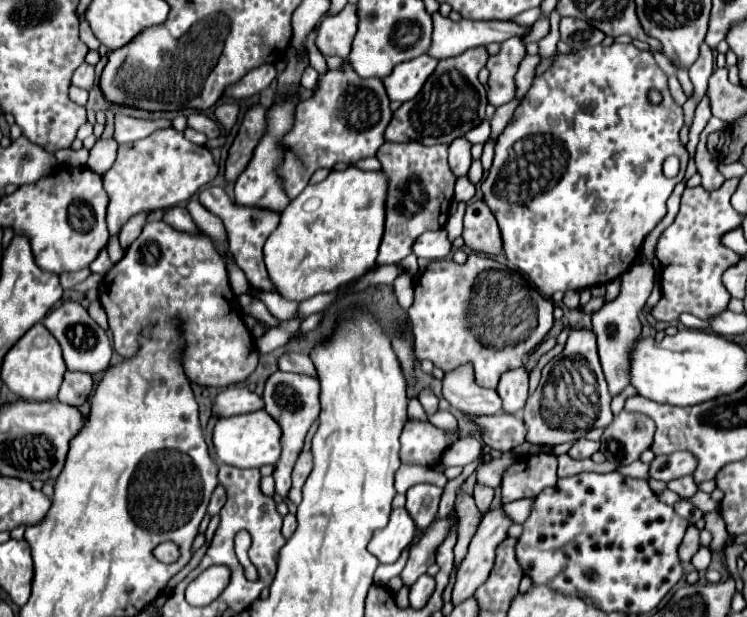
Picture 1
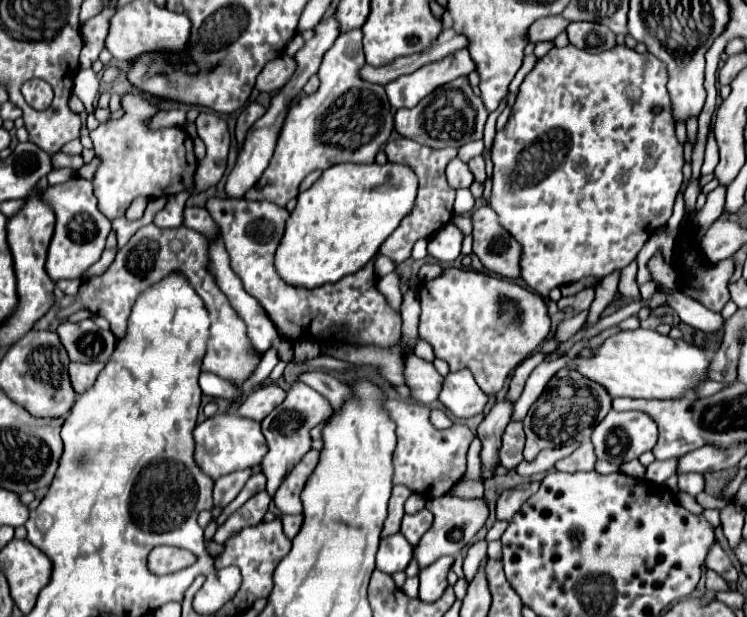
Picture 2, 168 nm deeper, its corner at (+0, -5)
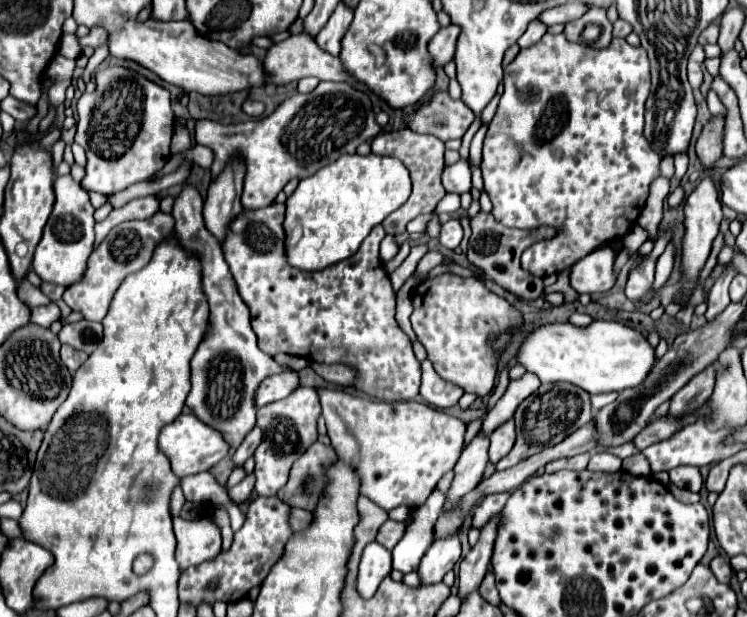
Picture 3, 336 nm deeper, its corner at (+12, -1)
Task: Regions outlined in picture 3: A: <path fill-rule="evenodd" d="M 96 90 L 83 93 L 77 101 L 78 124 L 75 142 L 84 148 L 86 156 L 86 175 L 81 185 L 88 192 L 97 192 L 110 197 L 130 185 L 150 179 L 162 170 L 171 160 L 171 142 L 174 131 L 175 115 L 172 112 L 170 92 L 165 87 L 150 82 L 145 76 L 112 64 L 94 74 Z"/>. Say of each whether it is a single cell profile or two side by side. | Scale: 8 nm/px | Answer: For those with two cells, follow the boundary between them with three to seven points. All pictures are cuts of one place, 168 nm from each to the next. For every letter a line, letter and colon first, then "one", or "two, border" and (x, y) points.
A: one

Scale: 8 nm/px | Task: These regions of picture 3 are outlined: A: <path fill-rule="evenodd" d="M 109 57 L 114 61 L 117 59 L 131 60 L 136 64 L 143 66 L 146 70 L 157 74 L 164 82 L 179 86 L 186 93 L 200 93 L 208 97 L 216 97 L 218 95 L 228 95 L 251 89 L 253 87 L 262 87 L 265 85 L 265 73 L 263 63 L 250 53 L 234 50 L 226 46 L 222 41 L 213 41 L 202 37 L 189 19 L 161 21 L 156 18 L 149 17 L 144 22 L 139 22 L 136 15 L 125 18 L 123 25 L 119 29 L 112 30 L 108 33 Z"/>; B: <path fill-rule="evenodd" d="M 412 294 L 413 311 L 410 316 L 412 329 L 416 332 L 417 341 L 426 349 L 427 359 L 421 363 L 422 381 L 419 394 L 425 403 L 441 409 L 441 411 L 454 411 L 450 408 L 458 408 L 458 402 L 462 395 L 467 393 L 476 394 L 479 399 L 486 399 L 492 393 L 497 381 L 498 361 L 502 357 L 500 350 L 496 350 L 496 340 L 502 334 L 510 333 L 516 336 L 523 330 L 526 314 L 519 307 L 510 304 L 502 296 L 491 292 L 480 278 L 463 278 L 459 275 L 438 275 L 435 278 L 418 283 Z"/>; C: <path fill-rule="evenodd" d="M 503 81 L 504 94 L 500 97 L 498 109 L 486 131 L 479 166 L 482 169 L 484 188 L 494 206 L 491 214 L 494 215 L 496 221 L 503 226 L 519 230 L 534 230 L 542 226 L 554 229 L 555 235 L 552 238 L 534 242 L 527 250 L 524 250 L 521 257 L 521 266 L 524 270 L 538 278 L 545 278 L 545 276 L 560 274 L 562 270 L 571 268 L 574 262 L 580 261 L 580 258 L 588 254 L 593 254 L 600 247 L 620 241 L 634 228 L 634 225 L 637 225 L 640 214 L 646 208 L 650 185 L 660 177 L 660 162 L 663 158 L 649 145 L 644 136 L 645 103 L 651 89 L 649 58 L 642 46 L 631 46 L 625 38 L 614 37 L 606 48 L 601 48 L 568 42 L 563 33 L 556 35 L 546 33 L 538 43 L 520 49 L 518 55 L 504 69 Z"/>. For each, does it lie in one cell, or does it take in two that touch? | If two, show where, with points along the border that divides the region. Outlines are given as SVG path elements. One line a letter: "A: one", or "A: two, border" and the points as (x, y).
A: one
B: two, border (427, 358), (432, 367), (445, 380), (456, 383), (465, 391)
C: one

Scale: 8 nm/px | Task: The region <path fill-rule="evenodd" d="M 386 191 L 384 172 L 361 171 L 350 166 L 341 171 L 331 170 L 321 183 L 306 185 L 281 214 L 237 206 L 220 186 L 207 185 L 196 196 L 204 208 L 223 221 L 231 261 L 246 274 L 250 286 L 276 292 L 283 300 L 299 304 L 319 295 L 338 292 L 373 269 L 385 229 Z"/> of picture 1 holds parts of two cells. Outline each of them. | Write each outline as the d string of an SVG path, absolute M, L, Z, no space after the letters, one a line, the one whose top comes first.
M350 166L341 171L331 170L321 183L306 185L295 199L291 199L263 248L269 282L277 296L289 303L303 303L319 295L338 292L373 269L385 229L386 191L387 177L384 172L361 171Z
M207 185L201 188L196 196L204 208L208 209L210 213L216 214L223 221L231 261L235 262L240 270L246 274L250 286L255 286L256 289L263 291L275 292L269 282L269 275L263 259L263 248L269 235L275 231L279 223L280 214L263 209L237 206L220 186Z

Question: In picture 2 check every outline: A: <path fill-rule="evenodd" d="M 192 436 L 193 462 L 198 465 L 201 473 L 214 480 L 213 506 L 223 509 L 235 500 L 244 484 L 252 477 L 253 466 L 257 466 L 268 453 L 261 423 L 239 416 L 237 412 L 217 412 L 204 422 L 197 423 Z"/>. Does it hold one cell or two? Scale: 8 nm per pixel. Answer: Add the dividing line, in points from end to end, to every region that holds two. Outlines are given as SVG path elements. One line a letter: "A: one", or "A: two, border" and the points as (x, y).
A: two, border (251, 468), (231, 471), (220, 475), (214, 481)

